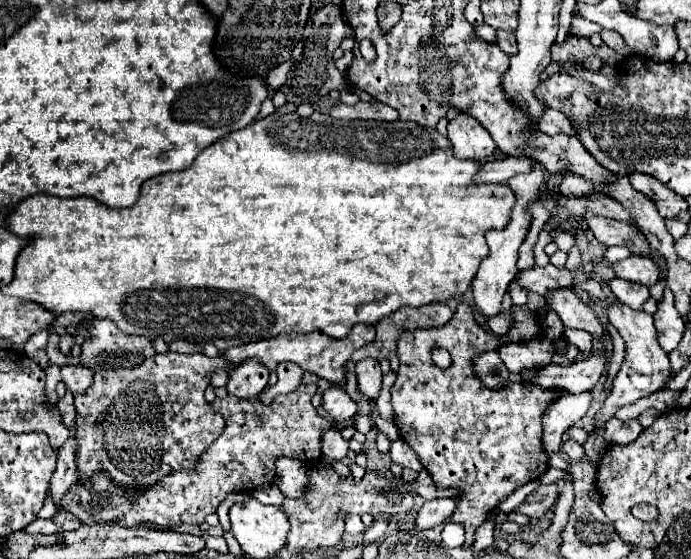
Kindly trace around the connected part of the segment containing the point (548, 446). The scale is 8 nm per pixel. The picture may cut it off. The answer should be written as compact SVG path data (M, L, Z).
M584 391L578 395L564 395L562 399L558 399L548 407L542 419L542 427L544 427L542 441L548 455L560 453L566 431L588 413L592 397L594 397L592 391Z

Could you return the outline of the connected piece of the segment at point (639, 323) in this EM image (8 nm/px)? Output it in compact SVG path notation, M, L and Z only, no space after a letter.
M612 305L608 309L608 319L618 329L618 333L622 335L622 339L626 343L626 357L614 379L612 395L604 401L604 407L596 413L596 419L600 421L600 425L604 425L614 415L614 411L620 409L622 405L630 405L630 403L662 389L662 385L670 377L670 359L668 359L668 353L658 345L652 315L648 315L644 311L634 311L626 305Z

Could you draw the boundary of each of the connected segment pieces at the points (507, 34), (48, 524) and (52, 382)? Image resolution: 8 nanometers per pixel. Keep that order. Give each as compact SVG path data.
M496 31L498 45L506 55L516 55L516 37L512 31Z
M36 519L36 521L30 523L24 531L32 533L32 535L36 535L36 533L40 533L40 535L52 535L52 533L62 531L62 529L60 529L58 525L54 525L50 519Z
M50 363L50 365L48 365L48 369L44 369L44 371L46 371L46 383L48 383L48 395L52 397L54 389L56 389L56 383L60 381L60 367L58 367L58 365L54 365L54 363Z

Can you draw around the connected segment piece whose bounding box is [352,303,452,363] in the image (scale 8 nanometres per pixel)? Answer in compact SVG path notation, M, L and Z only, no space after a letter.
M430 303L422 307L402 307L396 313L380 319L376 327L376 339L364 347L360 347L352 361L358 363L364 357L376 357L378 361L390 359L396 355L396 341L400 333L414 327L436 327L444 325L452 317L452 309L442 303Z

